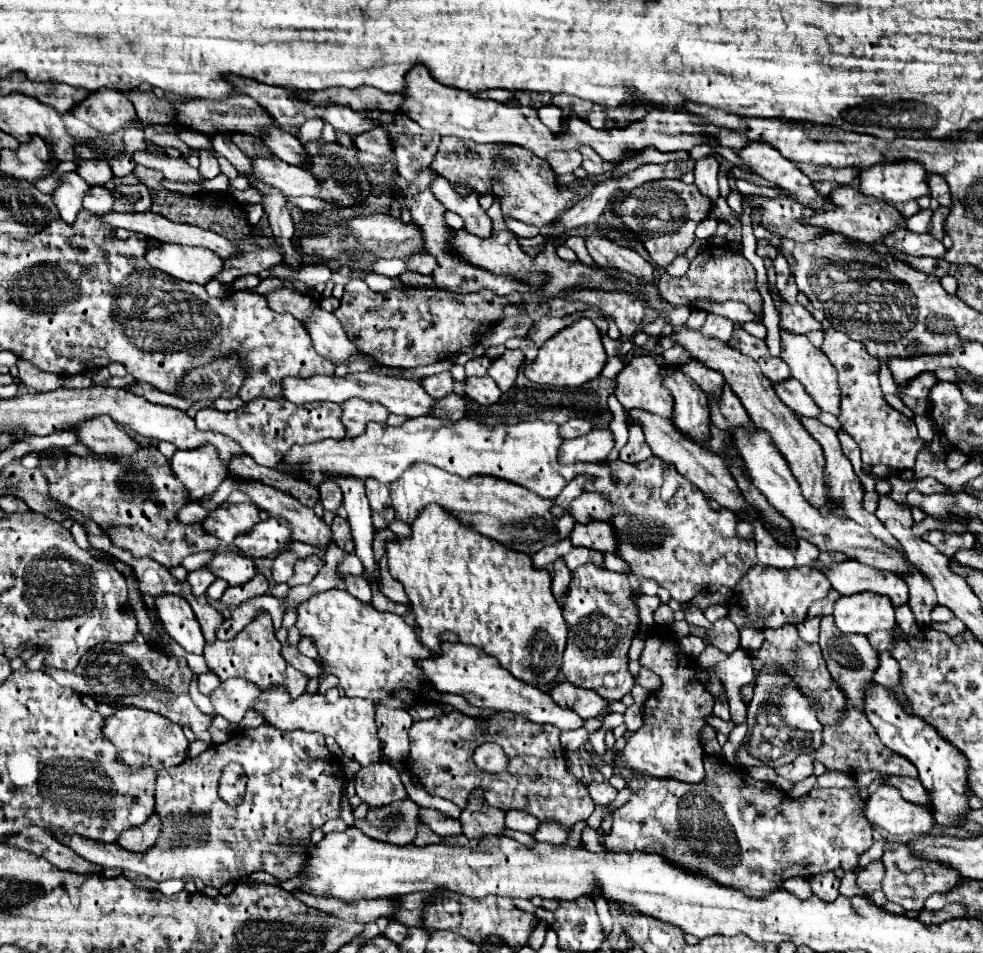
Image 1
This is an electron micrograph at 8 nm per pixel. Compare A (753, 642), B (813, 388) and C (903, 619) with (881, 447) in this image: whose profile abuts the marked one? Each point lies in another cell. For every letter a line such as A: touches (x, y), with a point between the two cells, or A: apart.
A: apart
B: touches (836, 379)
C: apart

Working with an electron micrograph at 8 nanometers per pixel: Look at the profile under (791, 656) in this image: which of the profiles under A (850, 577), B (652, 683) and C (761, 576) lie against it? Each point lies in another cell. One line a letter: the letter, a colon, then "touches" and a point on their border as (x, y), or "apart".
A: apart
B: apart
C: touches (780, 627)

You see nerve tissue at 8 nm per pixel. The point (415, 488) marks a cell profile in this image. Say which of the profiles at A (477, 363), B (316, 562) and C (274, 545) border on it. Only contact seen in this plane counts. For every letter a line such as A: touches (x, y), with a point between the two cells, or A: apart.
A: apart
B: apart
C: apart

